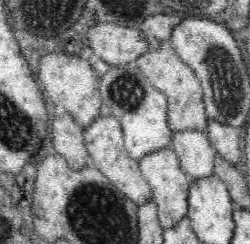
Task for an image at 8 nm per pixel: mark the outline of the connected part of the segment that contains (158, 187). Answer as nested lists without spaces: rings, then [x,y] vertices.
[[[170,146],[146,154],[144,158],[140,158],[138,164],[142,176],[150,185],[152,200],[157,206],[158,218],[162,228],[174,228],[182,218],[186,217],[186,212],[188,212],[187,200],[191,184],[190,176],[182,170],[177,154]]]

